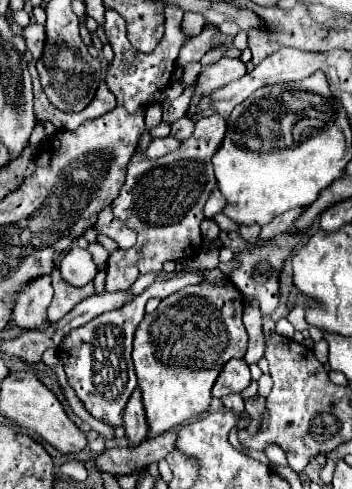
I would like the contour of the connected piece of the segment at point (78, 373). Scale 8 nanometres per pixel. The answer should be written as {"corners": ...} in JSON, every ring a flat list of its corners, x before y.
{"corners":[[186,273,180,277,172,277,166,281,156,281,148,287,144,293,140,293,136,299,130,303,122,305,120,309,102,313,100,317,92,319,88,325,74,329,58,347,58,355,64,363,68,385,76,391,78,399,84,403,86,411,96,417,98,421,112,425,112,427,122,427,122,411,136,389,136,373,132,369,132,337,136,325,144,317,144,305,150,297,164,299,176,291,180,291,186,285,198,285,202,283,200,273]]}

